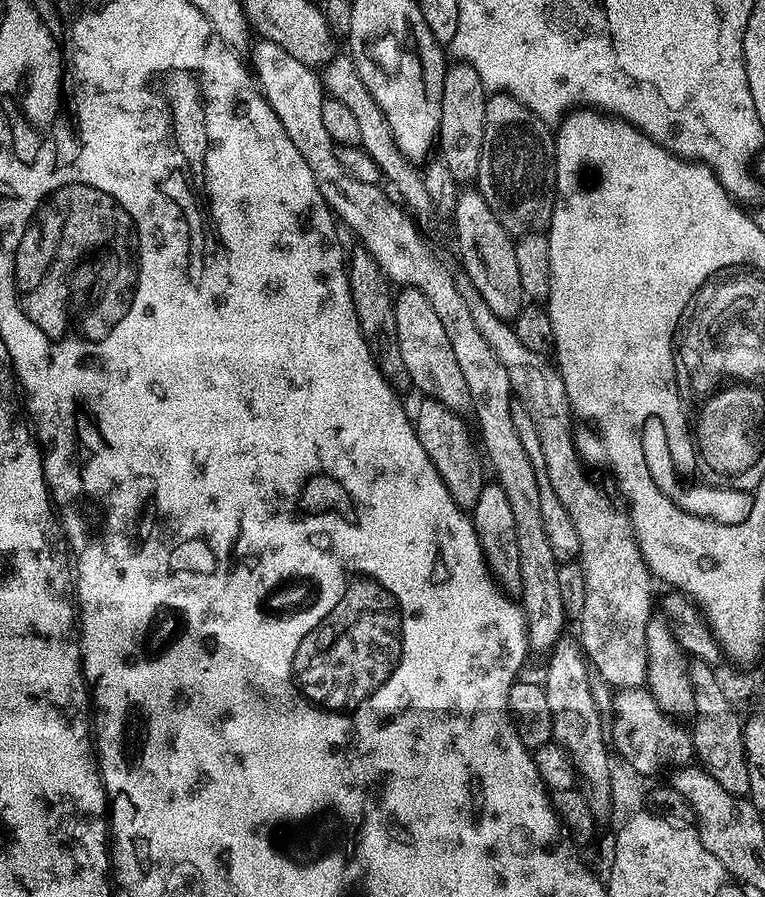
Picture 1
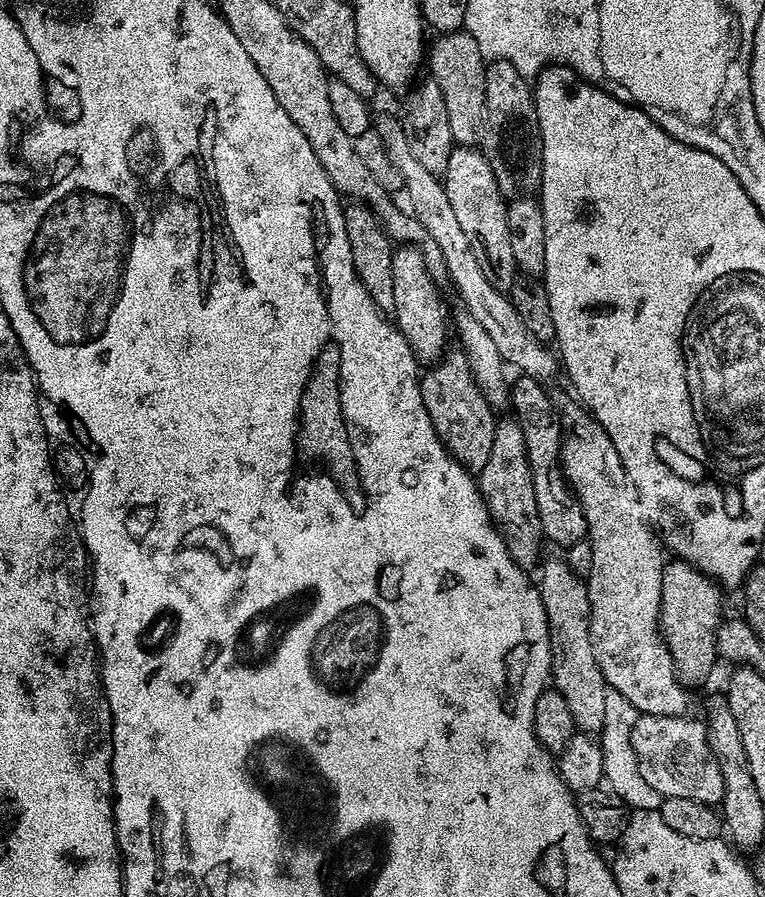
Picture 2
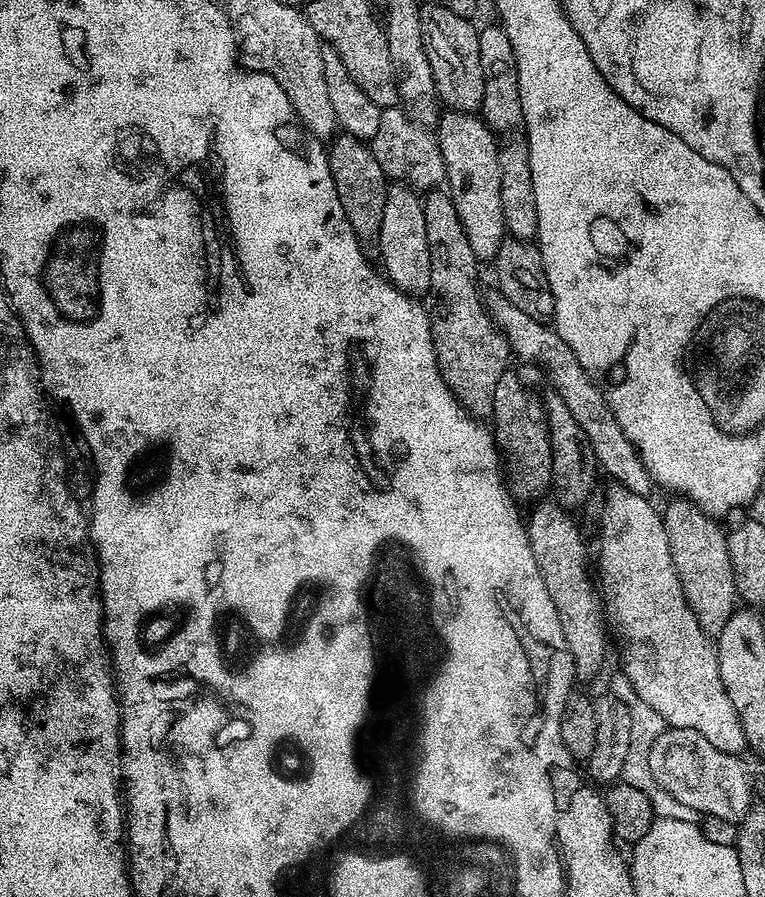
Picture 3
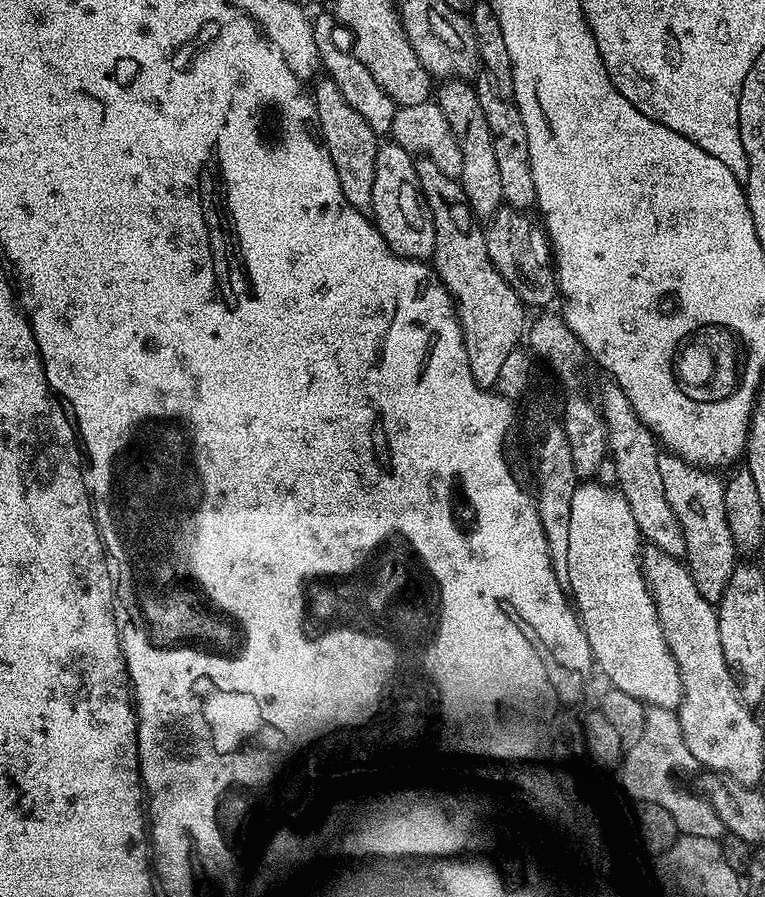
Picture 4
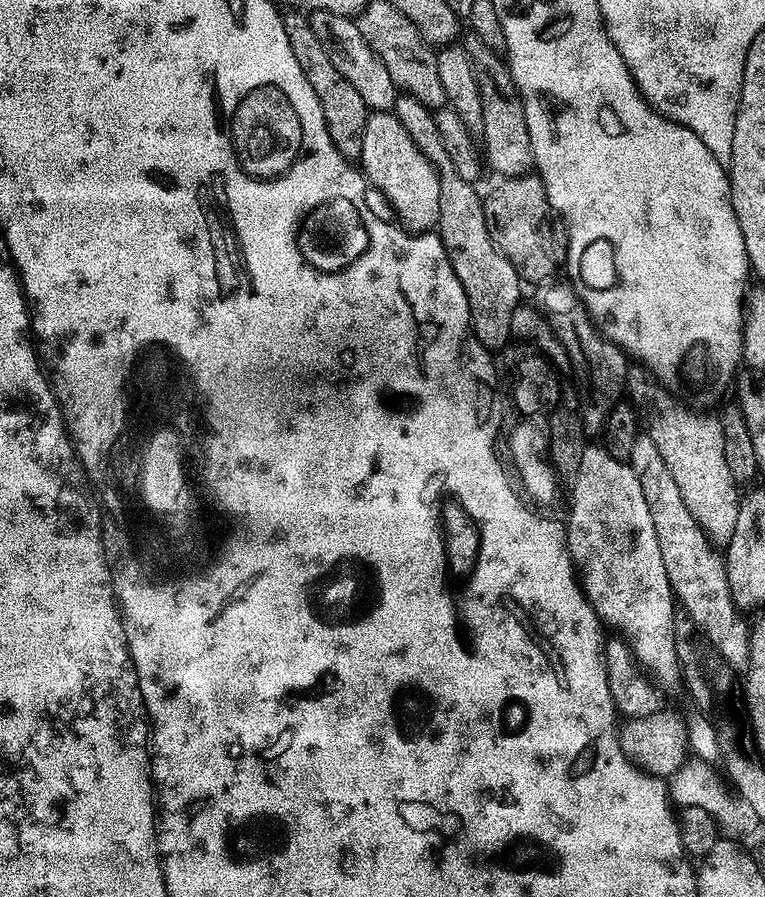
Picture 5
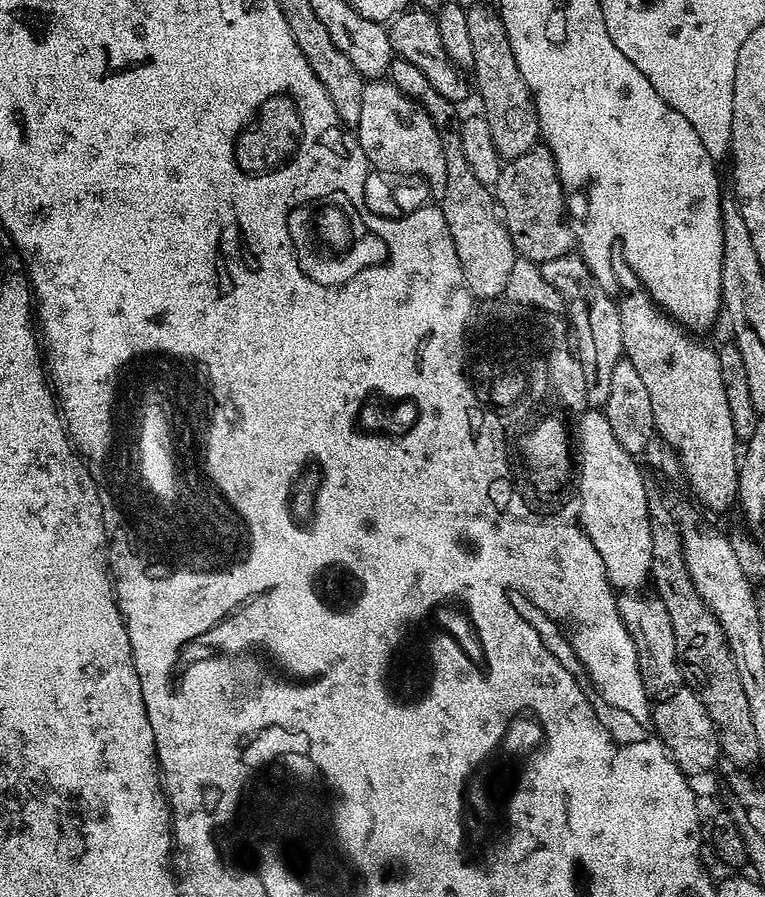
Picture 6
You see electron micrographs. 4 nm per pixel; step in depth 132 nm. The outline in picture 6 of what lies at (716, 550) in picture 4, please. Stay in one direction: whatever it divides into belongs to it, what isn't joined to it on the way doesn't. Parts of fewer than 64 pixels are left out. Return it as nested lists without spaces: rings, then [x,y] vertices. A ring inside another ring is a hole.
[[[637,290],[629,294],[625,300],[619,301],[620,317],[622,318],[622,342],[624,343],[624,356],[630,362],[634,362],[634,367],[642,378],[642,383],[646,386],[646,391],[650,394],[651,409],[654,410],[654,422],[656,423],[655,435],[661,440],[664,439],[679,460],[684,469],[684,476],[690,480],[693,492],[697,498],[708,508],[716,512],[724,512],[731,505],[735,505],[739,497],[739,459],[738,441],[734,434],[734,418],[730,418],[730,405],[726,402],[726,386],[722,386],[722,366],[720,365],[720,353],[715,347],[711,348],[708,344],[703,344],[703,339],[697,338],[687,328],[680,327],[676,321],[670,319],[666,313],[660,311],[652,302],[652,297],[643,290]]]

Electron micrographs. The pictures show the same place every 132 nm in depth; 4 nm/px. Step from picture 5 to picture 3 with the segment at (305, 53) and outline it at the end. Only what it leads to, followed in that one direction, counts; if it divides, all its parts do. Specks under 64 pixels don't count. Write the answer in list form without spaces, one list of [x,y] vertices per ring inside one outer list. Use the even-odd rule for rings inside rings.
[[[337,135],[331,141],[327,154],[330,174],[334,178],[334,190],[338,190],[338,202],[342,202],[346,222],[350,222],[361,245],[375,245],[382,230],[382,210],[386,206],[386,194],[390,183],[388,176],[382,170],[382,166],[378,166],[378,158],[374,158],[371,147],[353,136]]]

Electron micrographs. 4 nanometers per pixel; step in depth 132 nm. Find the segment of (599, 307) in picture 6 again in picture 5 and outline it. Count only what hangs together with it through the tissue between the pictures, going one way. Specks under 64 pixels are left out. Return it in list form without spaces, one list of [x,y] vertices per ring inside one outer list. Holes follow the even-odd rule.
[[[552,282],[541,287],[534,304],[542,313],[547,327],[548,324],[552,327],[557,342],[564,347],[564,352],[568,355],[573,370],[576,371],[576,380],[580,383],[578,419],[584,425],[585,433],[592,434],[596,431],[599,433],[612,409],[621,403],[625,395],[630,360],[618,345],[600,334],[600,329],[589,318],[579,294],[572,289],[571,283],[556,283]]]

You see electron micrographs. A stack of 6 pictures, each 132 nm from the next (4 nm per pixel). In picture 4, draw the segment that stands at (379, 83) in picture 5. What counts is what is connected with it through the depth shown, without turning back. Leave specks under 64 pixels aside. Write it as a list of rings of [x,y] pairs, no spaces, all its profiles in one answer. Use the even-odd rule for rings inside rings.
[[[331,11],[320,12],[314,16],[312,29],[314,44],[318,46],[321,69],[326,73],[327,79],[334,81],[338,90],[342,90],[342,98],[346,98],[346,102],[350,102],[350,106],[354,106],[354,110],[358,110],[358,114],[366,118],[366,126],[370,126],[370,130],[377,134],[391,133],[398,105],[390,98],[390,94],[386,94],[386,90],[382,90],[382,86],[378,86],[378,82],[374,82],[370,70],[366,70],[366,66],[358,62],[356,55],[336,41],[332,28],[334,29],[334,16]]]

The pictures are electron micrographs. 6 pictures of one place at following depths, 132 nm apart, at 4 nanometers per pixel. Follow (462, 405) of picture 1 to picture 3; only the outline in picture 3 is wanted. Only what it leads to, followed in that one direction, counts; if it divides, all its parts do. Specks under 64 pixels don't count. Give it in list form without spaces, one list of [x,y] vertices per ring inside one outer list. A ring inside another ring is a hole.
[[[392,182],[388,185],[386,194],[386,206],[382,210],[382,230],[378,241],[380,248],[380,260],[384,263],[383,275],[398,290],[407,292],[413,298],[427,293],[430,289],[430,242],[426,238],[426,218],[424,217],[424,205],[421,197],[407,184]]]

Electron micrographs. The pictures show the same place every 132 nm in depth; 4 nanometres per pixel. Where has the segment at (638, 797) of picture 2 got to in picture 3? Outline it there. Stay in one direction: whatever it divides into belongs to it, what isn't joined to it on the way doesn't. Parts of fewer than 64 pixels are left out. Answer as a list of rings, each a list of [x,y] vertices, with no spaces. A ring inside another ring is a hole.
[[[623,674],[617,675],[617,680],[613,682],[610,692],[611,695],[617,696],[630,710],[630,750],[626,750],[623,783],[630,786],[638,786],[638,790],[642,790],[642,794],[646,794],[646,798],[650,798],[653,813],[657,817],[674,818],[678,822],[700,824],[702,820],[700,812],[684,805],[682,802],[678,802],[678,798],[666,794],[666,790],[662,790],[658,786],[658,782],[654,782],[654,774],[650,774],[650,750],[653,749],[654,742],[658,742],[658,738],[666,730],[662,714],[658,714],[658,710],[648,706],[638,696],[636,691],[628,685],[628,679]]]

